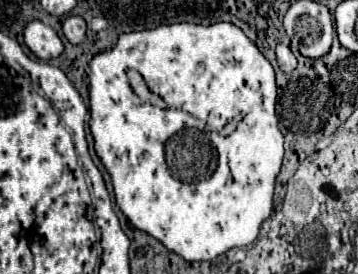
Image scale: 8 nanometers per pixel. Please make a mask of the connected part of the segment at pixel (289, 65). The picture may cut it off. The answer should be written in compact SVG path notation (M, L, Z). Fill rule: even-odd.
M278 43L278 47L276 47L276 59L278 59L278 65L280 65L280 69L284 73L292 73L296 69L296 65L298 65L294 53L284 43Z

